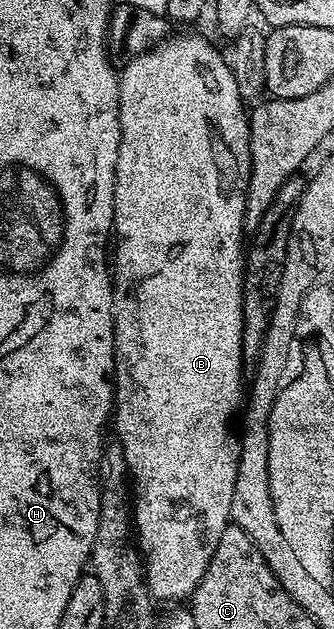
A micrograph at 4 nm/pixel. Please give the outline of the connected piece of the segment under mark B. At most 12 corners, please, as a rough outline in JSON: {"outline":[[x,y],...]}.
{"outline":[[174,36],[119,72],[116,443],[154,601],[241,442],[249,117]]}

